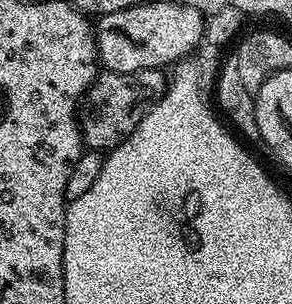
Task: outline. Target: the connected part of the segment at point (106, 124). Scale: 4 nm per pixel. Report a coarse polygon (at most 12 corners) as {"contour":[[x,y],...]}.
{"contour":[[161,69],[98,72],[79,102],[82,142],[120,145],[167,88]]}

